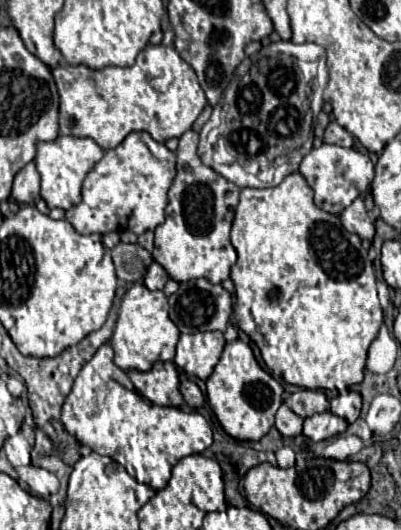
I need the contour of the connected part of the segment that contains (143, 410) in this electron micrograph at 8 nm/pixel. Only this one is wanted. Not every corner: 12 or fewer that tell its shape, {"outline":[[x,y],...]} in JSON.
{"outline":[[103,344],[61,422],[153,490],[213,444],[201,414],[135,392]]}

